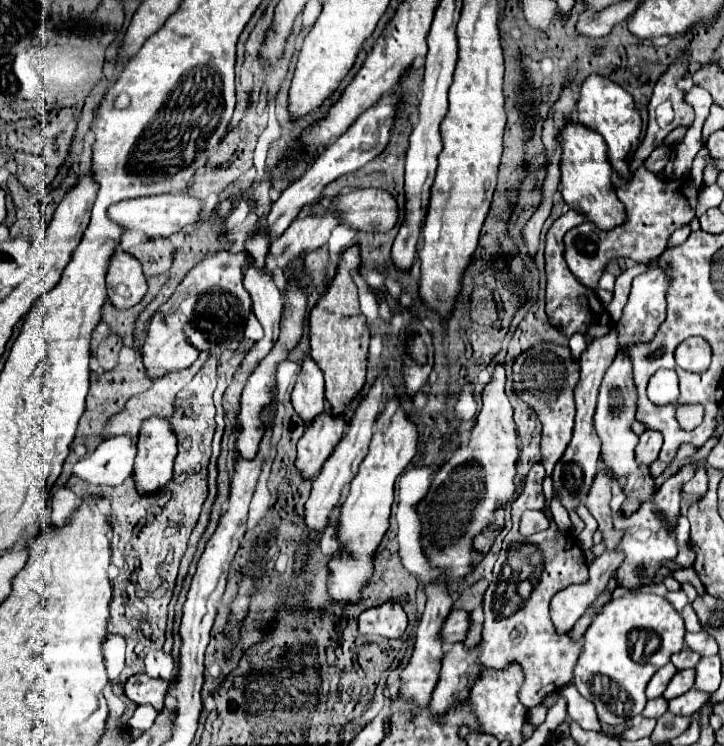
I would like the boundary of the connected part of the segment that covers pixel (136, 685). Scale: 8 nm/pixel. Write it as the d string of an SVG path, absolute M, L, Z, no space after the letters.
M142 673L142 675L132 675L124 683L124 693L130 701L134 701L138 705L150 703L150 705L154 705L154 709L162 711L164 697L168 693L168 685L170 683L164 679L154 679L154 677L148 677L146 673Z

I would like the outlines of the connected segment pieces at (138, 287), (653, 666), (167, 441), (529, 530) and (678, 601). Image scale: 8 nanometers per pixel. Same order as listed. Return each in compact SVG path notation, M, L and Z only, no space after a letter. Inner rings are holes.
M118 247L108 267L108 297L112 305L130 309L142 301L146 289L148 285L140 261Z
M634 591L612 599L604 607L584 633L584 649L574 667L574 685L594 703L604 725L614 727L642 713L648 681L684 647L684 633L686 629L680 613L664 597L654 593ZM626 697L630 703L628 711L618 709L618 701L626 703Z
M156 415L148 417L140 427L138 455L134 463L134 481L140 495L150 495L154 491L160 491L172 479L172 465L174 465L176 453L178 453L178 439L176 439L172 423Z
M526 511L522 515L520 533L532 535L532 533L538 533L538 531L544 531L544 529L548 529L548 519L542 511Z
M680 589L680 591L668 591L666 593L666 599L678 609L678 611L682 611L684 609L684 605L688 603L688 597L686 597L686 593Z

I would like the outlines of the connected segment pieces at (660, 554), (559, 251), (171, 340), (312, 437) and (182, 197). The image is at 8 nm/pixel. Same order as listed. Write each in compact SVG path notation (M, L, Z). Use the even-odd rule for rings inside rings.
M694 463L686 465L680 473L676 473L674 477L666 479L664 485L660 487L660 491L650 499L644 501L638 509L638 513L634 513L632 517L614 517L614 529L624 529L626 535L622 539L622 543L616 547L622 553L626 553L624 565L620 565L620 569L616 571L616 577L620 581L620 585L624 587L636 587L636 585L648 585L654 581L656 571L662 567L662 561L672 561L678 553L678 545L676 545L676 537L672 533L674 527L674 517L658 517L658 515L680 515L680 489L684 483L688 483L694 475Z
M570 209L560 219L554 221L554 225L546 235L546 315L550 325L554 325L566 337L582 333L586 343L592 343L594 339L606 337L610 333L612 319L602 301L598 299L598 295L592 289L584 289L584 285L580 285L576 277L572 277L572 271L564 261L564 235L582 221L584 221L582 213Z
M218 251L194 265L170 301L164 303L152 317L146 343L142 345L142 363L148 377L162 377L190 367L200 353L190 343L192 333L204 335L204 339L212 345L236 345L244 339L246 317L252 309L250 295L242 287L242 265L246 261L248 255L244 251L238 255Z
M326 409L324 415L312 423L312 429L306 429L298 441L298 455L294 461L302 479L314 479L320 473L322 465L342 439L342 433L344 417L334 417L330 409Z
M186 193L138 197L138 199L128 199L112 205L112 209L108 209L108 215L112 221L118 221L118 225L122 225L124 229L142 231L150 239L156 239L156 237L170 237L172 233L178 233L186 227L196 225L204 215L204 203Z

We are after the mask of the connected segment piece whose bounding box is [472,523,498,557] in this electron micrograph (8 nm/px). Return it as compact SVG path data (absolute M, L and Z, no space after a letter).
M494 523L488 525L480 535L474 537L474 541L472 541L472 549L478 551L478 553L484 557L484 555L492 549L492 545L494 545L494 541L496 541L496 535L498 535L496 525L494 525Z

